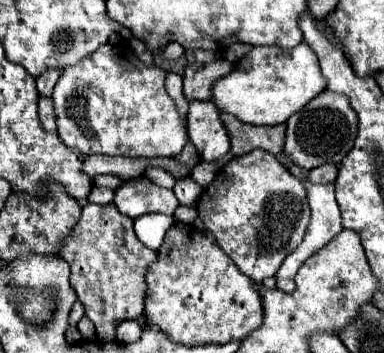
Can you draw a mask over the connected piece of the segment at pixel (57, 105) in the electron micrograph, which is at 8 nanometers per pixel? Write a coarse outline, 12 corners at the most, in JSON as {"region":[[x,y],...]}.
{"region":[[106,43],[60,73],[58,137],[82,155],[174,157],[166,73]]}

